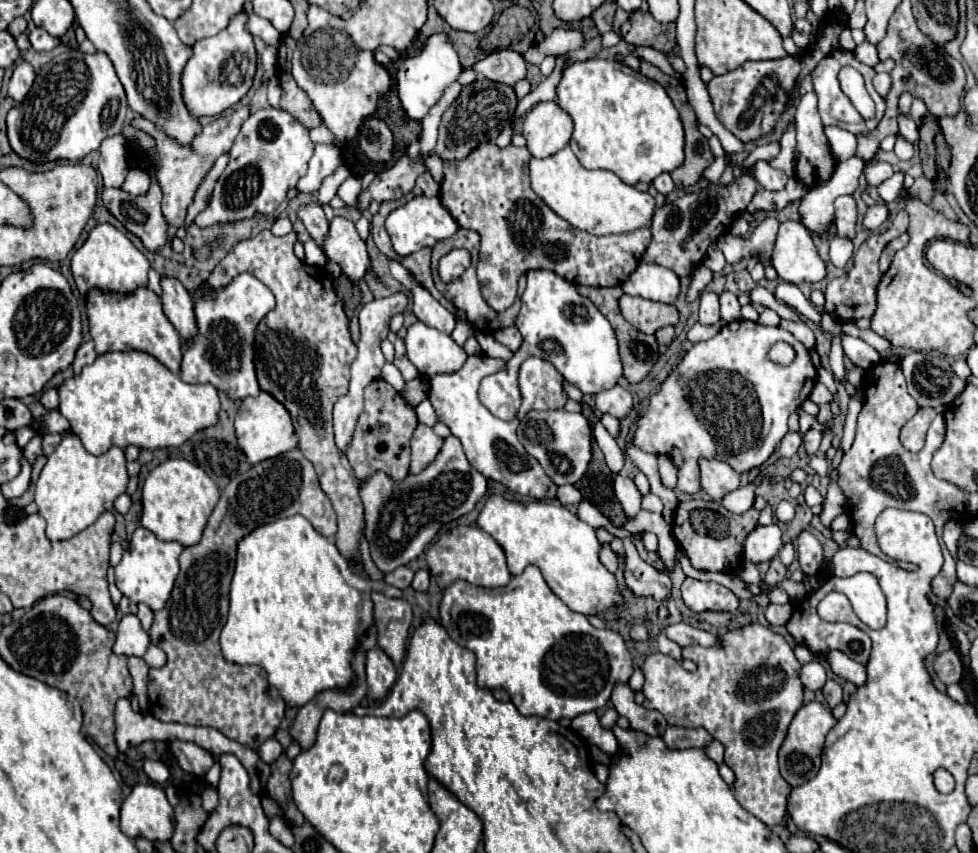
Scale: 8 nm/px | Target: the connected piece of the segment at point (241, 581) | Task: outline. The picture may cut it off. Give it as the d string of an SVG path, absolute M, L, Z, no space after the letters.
M289 516L259 526L237 548L229 616L219 638L223 658L235 664L259 666L289 708L305 706L323 690L343 690L355 678L351 658L373 624L371 592L383 592L386 586L385 582L353 574L349 562L339 554L335 540L319 534L303 516Z

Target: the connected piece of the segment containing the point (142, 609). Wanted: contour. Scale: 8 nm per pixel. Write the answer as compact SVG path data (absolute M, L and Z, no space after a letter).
M139 604L139 612L137 612L137 616L139 616L139 620L141 620L143 630L147 632L147 630L151 628L151 624L153 624L153 612L151 612L151 608L145 606L145 604Z

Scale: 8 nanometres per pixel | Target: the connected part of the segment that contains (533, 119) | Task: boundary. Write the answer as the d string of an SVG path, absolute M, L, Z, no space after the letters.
M555 102L535 104L523 122L527 150L535 158L547 158L569 144L573 120Z

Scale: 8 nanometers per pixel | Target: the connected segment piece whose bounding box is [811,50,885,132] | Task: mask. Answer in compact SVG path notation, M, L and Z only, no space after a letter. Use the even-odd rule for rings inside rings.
M835 50L833 54L829 54L827 58L823 58L823 60L817 64L817 68L811 72L811 76L813 76L813 90L815 90L817 100L819 100L819 114L821 114L825 126L835 124L835 126L845 128L845 130L849 130L849 132L865 132L865 130L873 130L873 128L879 124L879 120L881 120L881 116L883 116L883 112L885 112L885 100L875 92L875 88L873 88L873 84L871 84L873 74L875 74L875 70L873 70L871 66L861 64L861 62L853 56L853 52L849 52L849 50ZM845 64L857 68L857 70L863 74L867 92L869 93L869 96L873 98L875 106L877 106L877 112L875 112L875 116L873 116L871 120L863 120L863 118L859 116L859 112L853 108L851 100L849 100L849 98L841 92L841 88L839 88L837 72L839 72L841 66L845 66Z

